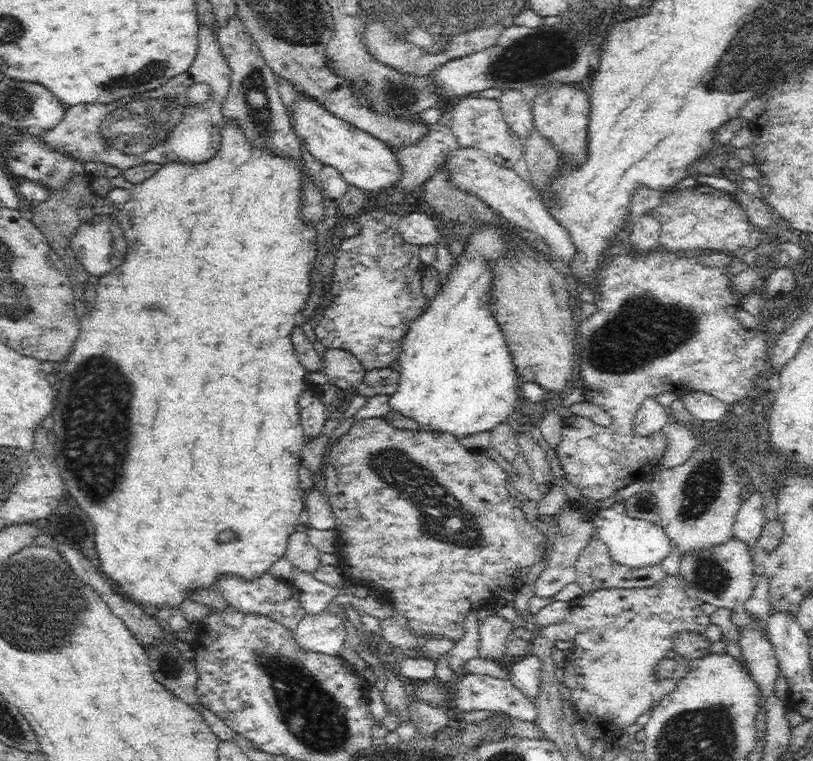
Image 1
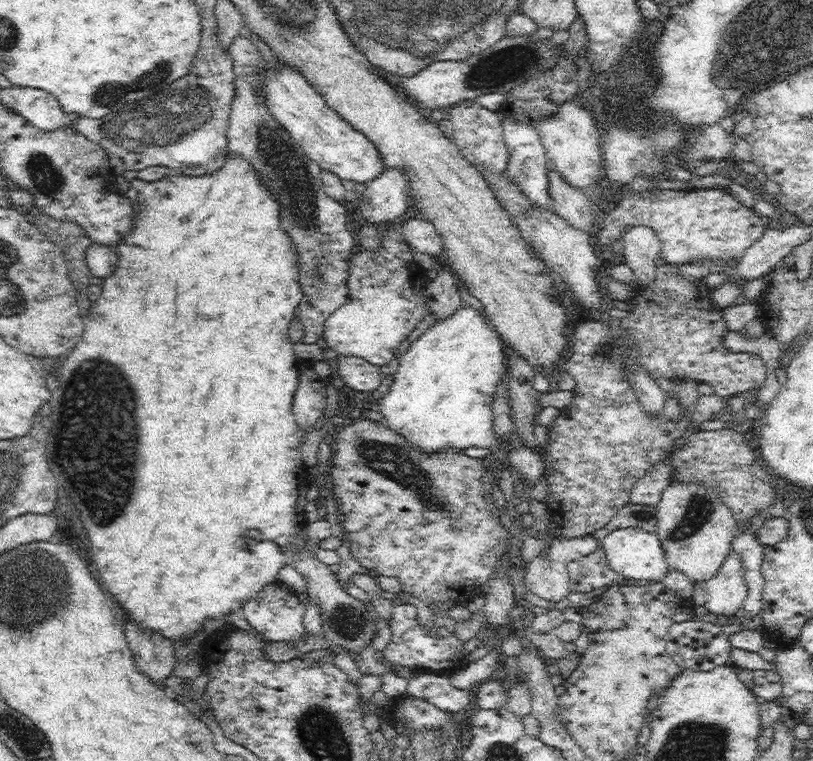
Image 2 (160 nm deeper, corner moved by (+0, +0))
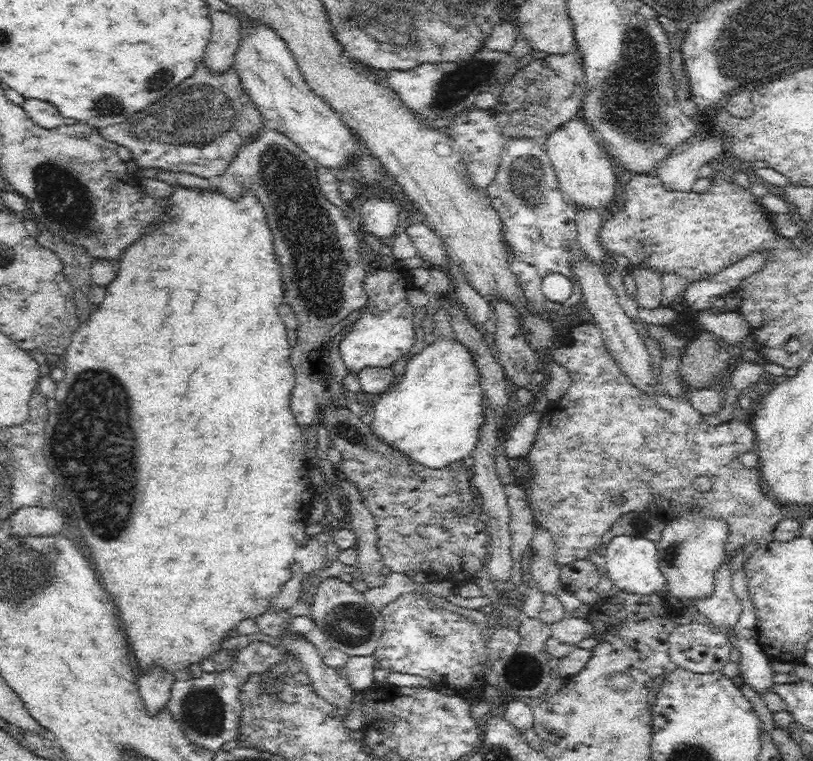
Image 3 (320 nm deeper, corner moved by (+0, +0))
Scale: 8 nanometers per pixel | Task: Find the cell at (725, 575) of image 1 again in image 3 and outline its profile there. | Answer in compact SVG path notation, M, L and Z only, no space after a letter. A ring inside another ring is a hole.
M724 562L715 572L714 594L708 598L696 598L693 601L698 612L710 618L714 626L720 626L726 630L734 628L743 609L731 587L732 575L728 562Z

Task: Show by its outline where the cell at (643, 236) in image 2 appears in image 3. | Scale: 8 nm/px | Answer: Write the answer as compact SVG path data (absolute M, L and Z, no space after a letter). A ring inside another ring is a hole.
M631 266L630 274L636 281L635 300L642 308L658 308L662 306L662 274L646 266Z

